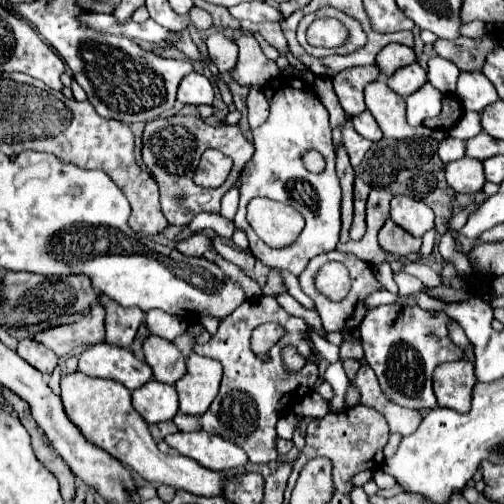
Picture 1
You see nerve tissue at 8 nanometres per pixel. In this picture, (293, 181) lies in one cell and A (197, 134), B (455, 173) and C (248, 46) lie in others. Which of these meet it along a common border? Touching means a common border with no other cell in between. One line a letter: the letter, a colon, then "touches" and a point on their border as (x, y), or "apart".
A: touches (248, 161)
B: apart
C: touches (271, 80)

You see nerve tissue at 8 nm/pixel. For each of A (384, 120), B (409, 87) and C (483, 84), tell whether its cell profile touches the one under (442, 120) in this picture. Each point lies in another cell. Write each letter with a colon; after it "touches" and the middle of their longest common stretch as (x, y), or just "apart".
A: touches (432, 129)
B: apart
C: touches (459, 101)

